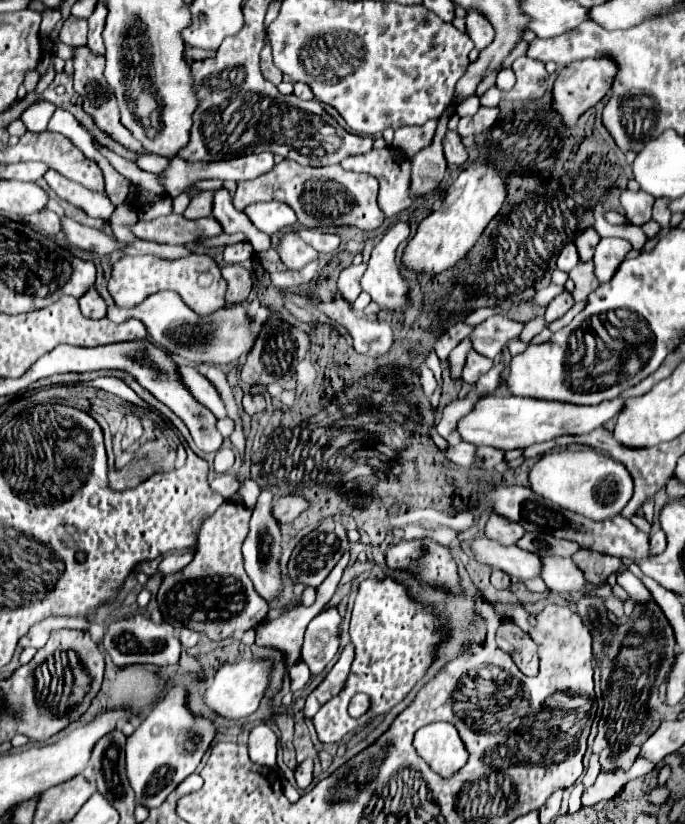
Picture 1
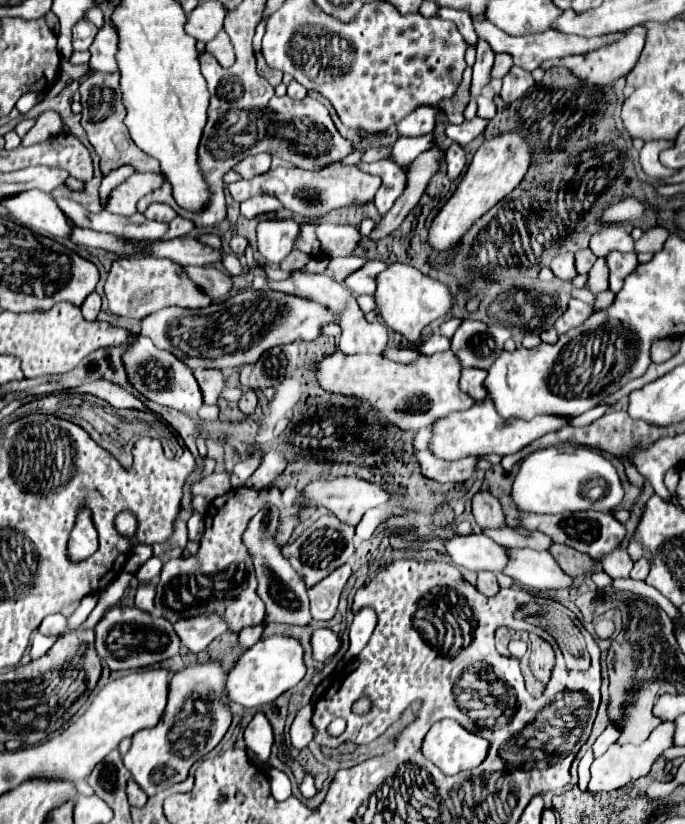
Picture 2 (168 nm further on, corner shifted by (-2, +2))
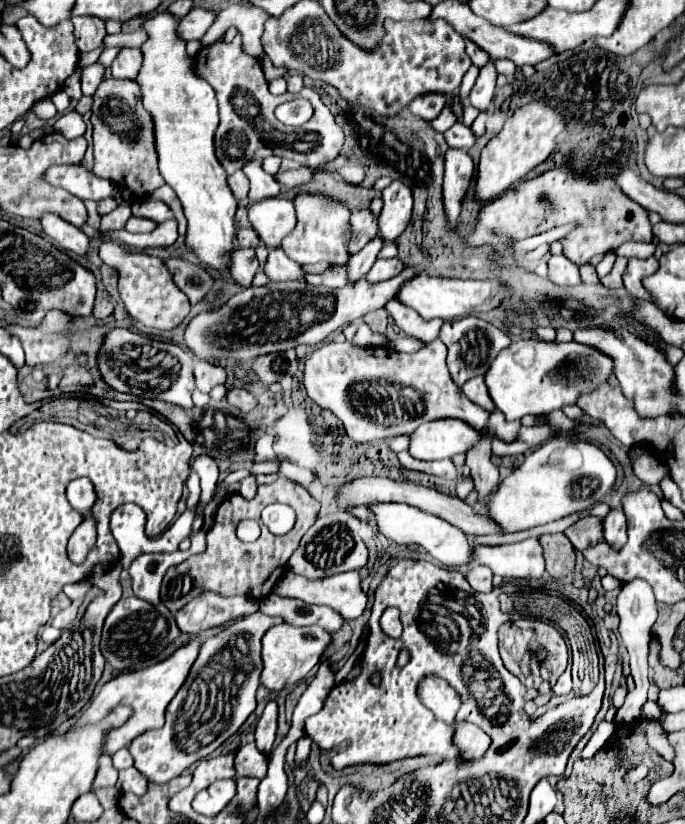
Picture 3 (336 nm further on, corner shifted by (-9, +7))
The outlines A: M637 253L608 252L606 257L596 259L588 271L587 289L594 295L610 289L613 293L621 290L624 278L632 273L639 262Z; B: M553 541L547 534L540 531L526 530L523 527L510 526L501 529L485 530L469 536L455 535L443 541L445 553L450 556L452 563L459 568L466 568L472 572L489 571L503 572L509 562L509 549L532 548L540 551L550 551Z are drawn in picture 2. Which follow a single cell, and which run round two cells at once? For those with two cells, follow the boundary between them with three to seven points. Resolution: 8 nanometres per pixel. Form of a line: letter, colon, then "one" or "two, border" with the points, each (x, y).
A: two, border (605, 257), (608, 273), (609, 288)
B: two, border (481, 532), (486, 533), (494, 541), (509, 548)

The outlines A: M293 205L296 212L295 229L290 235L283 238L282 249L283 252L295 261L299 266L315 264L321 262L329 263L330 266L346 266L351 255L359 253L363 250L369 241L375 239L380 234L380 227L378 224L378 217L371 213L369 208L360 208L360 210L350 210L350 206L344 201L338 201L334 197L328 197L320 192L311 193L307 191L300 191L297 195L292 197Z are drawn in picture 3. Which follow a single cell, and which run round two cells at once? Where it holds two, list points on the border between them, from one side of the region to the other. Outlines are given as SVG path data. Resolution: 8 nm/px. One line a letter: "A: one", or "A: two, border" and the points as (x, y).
A: two, border (352, 210), (349, 216), (351, 236), (347, 245), (348, 251), (351, 254)

